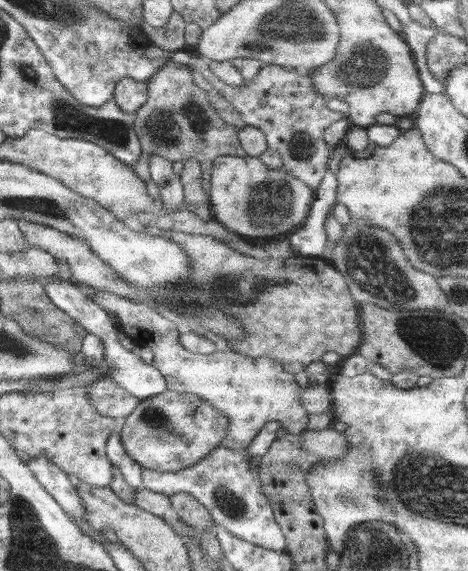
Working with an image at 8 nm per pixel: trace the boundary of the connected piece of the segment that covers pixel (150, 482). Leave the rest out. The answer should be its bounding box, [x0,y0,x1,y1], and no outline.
[142,447,286,551]

